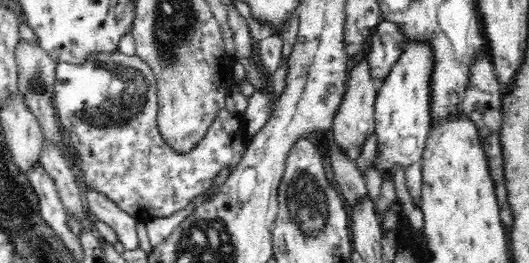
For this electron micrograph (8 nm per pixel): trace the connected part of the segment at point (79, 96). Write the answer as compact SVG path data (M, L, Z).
M120 51L114 54L98 54L93 57L91 61L86 62L84 65L70 65L60 63L56 66L56 80L54 82L54 102L56 103L56 112L59 115L60 124L68 131L68 138L72 146L79 151L82 155L81 170L81 182L85 186L92 186L92 189L98 189L100 192L108 195L112 201L116 202L118 206L128 213L131 217L134 217L137 221L146 224L152 218L166 218L172 216L180 210L184 210L188 204L196 202L196 200L204 200L209 202L220 193L220 186L216 186L216 178L220 178L220 174L226 170L226 172L232 172L236 169L236 166L243 161L244 154L247 153L248 138L246 138L246 118L244 114L232 114L230 110L220 109L217 110L216 116L213 118L212 124L208 127L208 130L204 133L204 136L187 151L177 151L172 149L172 146L168 145L168 141L164 139L163 134L158 131L158 101L157 101L157 82L156 75L152 68L141 60L138 55L128 56L124 55Z

